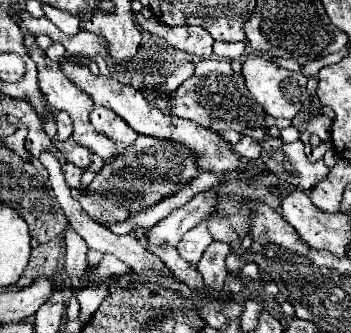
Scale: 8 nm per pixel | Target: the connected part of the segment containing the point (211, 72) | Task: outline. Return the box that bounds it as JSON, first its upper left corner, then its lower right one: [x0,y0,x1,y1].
[171,59,263,133]

